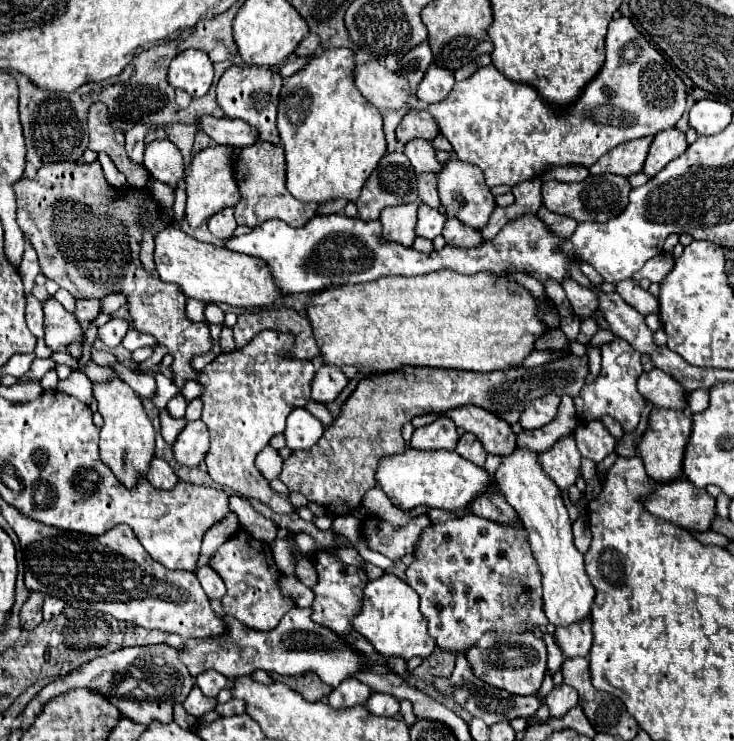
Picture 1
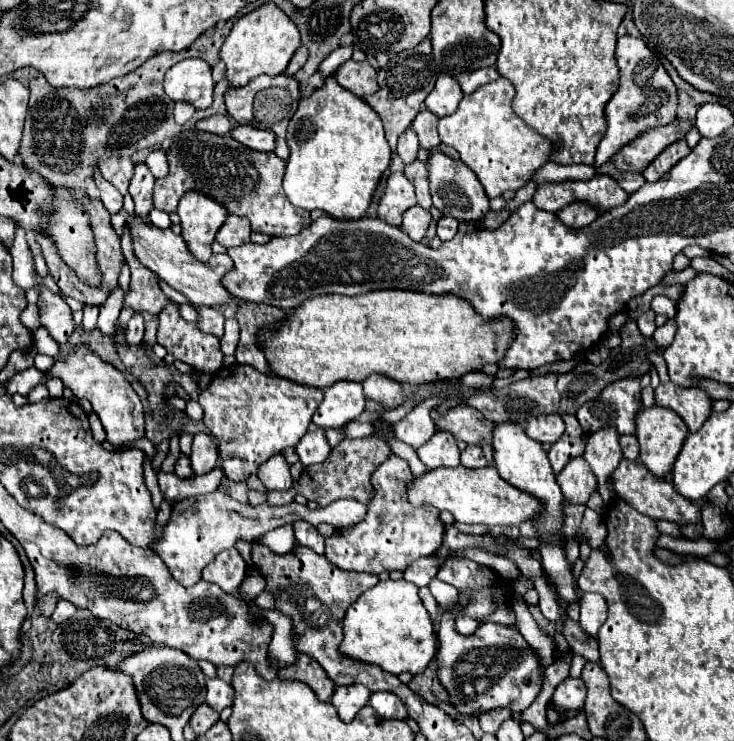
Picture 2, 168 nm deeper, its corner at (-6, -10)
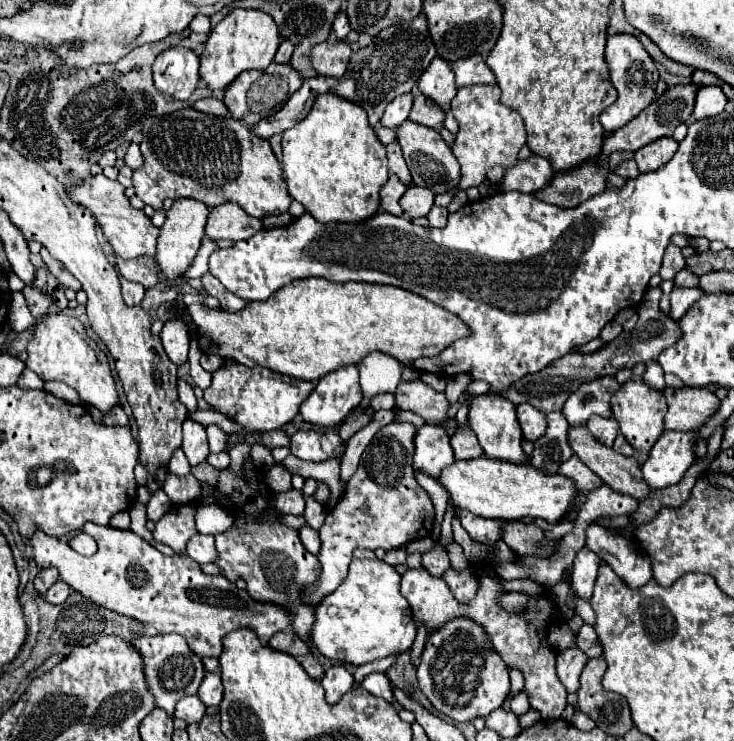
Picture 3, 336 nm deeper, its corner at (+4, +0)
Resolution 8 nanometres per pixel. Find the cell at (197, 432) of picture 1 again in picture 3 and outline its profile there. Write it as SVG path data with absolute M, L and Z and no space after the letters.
M189 418L183 422L183 452L185 452L191 466L205 462L209 456L205 428L199 422L189 420Z

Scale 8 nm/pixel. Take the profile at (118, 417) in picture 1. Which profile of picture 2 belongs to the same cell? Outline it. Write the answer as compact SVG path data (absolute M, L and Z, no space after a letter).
M79 344L75 352L67 356L59 356L55 364L45 372L49 378L59 378L65 388L69 388L77 398L87 398L101 418L107 440L121 446L131 440L141 440L145 436L145 424L143 424L143 406L137 398L131 384L125 380L125 376L105 360L101 360L87 344Z

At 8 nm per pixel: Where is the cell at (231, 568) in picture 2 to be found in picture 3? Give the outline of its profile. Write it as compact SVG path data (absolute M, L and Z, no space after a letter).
M197 534L189 540L187 544L187 554L193 558L197 564L209 564L217 560L217 548L215 548L215 538L213 536L203 536Z

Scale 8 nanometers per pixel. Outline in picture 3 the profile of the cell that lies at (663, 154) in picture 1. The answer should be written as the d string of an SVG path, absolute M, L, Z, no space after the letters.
M659 138L635 152L635 162L639 166L639 172L651 172L657 170L661 164L665 164L675 152L679 144L673 138Z

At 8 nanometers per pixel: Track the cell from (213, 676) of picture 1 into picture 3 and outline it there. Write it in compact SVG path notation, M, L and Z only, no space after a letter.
M209 672L201 686L199 686L199 692L197 696L203 700L205 706L219 706L221 704L221 698L223 698L223 684L221 684L221 676L217 672Z

